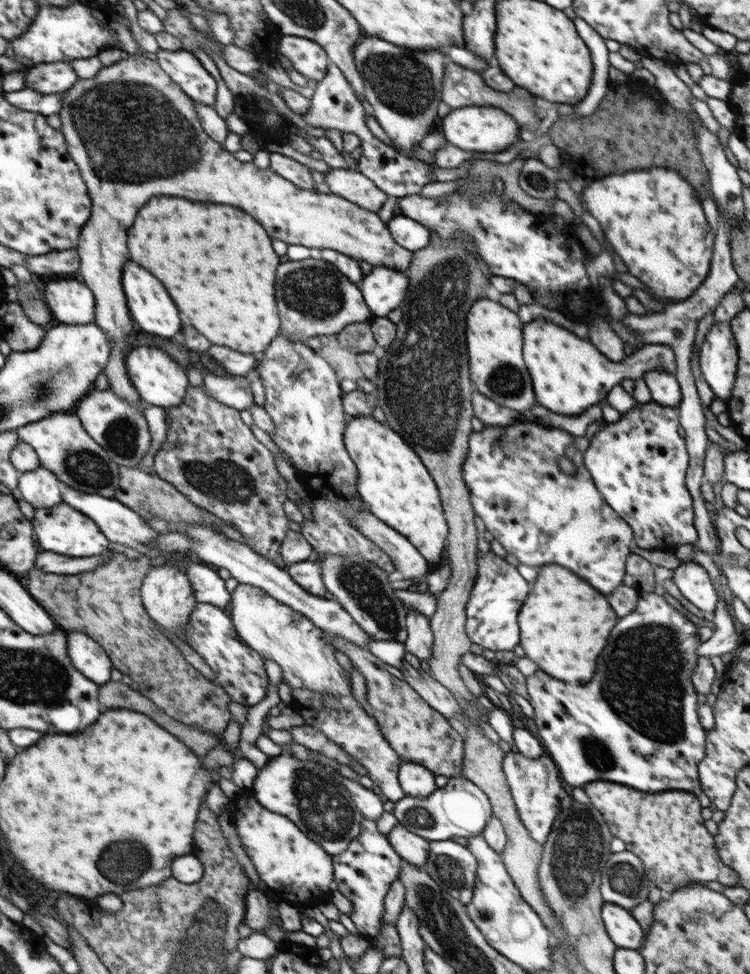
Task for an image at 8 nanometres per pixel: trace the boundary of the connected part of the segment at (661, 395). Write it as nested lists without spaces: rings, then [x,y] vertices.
[[[654,369],[645,372],[642,378],[651,390],[654,402],[678,409],[683,394],[675,373]]]

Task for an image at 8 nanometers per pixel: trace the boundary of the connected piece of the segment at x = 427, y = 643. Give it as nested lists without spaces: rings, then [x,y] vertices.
[[[406,610],[407,640],[403,643],[405,652],[413,654],[420,661],[427,661],[432,657],[434,635],[430,628],[429,617],[418,611]]]

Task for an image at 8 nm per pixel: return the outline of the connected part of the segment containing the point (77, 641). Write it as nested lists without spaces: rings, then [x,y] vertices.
[[[75,630],[68,631],[68,652],[71,664],[88,680],[101,686],[110,682],[111,658],[106,656],[102,645],[89,635]]]

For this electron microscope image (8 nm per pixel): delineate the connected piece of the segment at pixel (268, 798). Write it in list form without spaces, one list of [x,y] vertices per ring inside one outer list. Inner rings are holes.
[[[288,755],[270,758],[267,765],[258,770],[250,788],[264,808],[290,819],[328,854],[344,852],[362,830],[364,816],[354,804],[351,794],[331,768],[314,761],[300,761]]]

